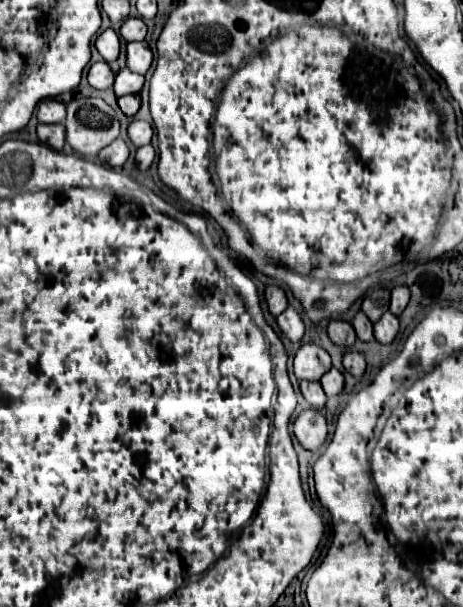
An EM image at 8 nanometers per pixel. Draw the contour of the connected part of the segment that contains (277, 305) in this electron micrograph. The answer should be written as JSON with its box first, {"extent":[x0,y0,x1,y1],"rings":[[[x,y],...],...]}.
{"extent":[264,285,288,315],"rings":[[[268,285],[264,295],[266,295],[266,303],[268,303],[268,309],[272,315],[280,315],[288,307],[288,299],[286,299],[286,293],[282,287]]]}

